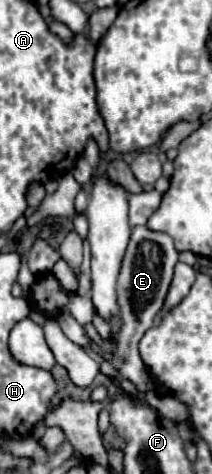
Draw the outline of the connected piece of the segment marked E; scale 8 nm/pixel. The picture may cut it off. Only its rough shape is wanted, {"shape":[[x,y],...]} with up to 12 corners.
{"shape":[[135,226],[117,278],[119,380],[151,378],[139,340],[163,310],[179,252]]}

